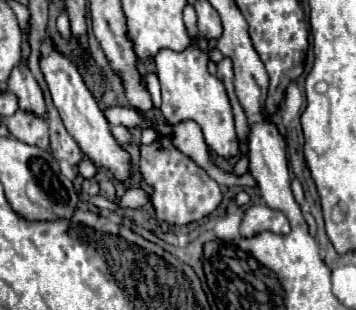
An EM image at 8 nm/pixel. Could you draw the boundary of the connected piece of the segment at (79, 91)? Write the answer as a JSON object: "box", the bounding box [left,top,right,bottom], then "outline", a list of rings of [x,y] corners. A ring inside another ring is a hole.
{"box":[42,50,132,180],"outline":[[[52,50],[48,56],[42,56],[42,72],[44,72],[44,78],[48,82],[48,88],[50,88],[50,94],[52,94],[52,100],[62,116],[62,122],[68,130],[68,134],[76,140],[76,144],[80,146],[80,150],[96,164],[96,166],[102,166],[106,170],[112,172],[112,176],[116,180],[128,180],[130,178],[130,172],[132,172],[132,158],[130,154],[116,142],[116,138],[112,136],[110,132],[110,124],[108,120],[104,118],[104,112],[98,108],[96,100],[92,98],[90,90],[86,88],[84,80],[80,78],[80,70],[64,56],[60,54],[58,50]]]}

